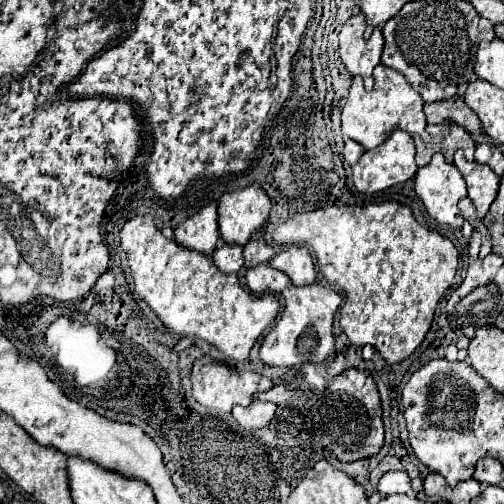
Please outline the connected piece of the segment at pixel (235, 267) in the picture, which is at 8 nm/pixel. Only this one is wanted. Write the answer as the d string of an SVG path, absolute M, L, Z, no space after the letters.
M221 243L213 253L213 261L223 273L239 273L243 267L243 249L237 245Z

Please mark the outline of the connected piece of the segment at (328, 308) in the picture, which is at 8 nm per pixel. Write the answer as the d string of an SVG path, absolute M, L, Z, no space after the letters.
M305 285L305 287L289 287L283 293L285 311L271 333L263 339L259 357L269 367L295 367L303 363L323 363L329 353L335 349L333 335L333 317L341 305L341 295L337 291L329 291L323 285Z

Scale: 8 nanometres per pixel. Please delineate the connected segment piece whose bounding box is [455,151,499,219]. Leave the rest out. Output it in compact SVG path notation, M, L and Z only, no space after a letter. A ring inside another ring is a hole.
M461 151L455 153L455 167L461 171L461 175L463 175L465 183L467 183L469 199L477 207L477 219L483 219L487 215L487 211L489 211L489 205L497 197L499 177L493 173L493 169L489 169L489 165L479 165L475 161L467 163L463 159Z

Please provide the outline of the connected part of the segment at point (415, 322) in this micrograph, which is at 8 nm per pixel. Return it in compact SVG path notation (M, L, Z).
M383 201L379 205L365 207L323 207L295 215L275 229L273 243L279 247L303 245L315 253L323 277L337 283L337 287L345 293L339 319L343 333L357 347L373 345L389 365L407 359L425 339L433 323L437 303L451 287L457 273L459 259L459 251L451 241L421 227L413 211L397 201Z

